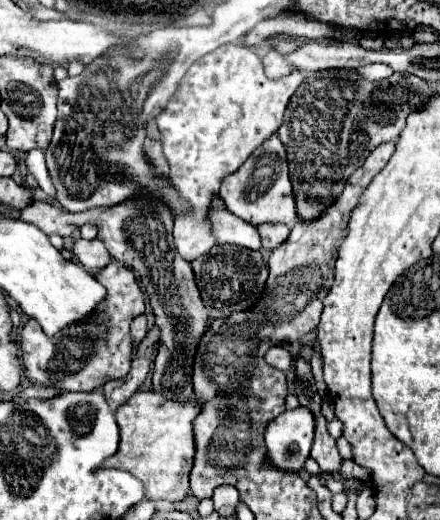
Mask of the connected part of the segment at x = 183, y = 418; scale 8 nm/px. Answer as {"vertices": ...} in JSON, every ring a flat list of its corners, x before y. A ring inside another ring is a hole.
{"vertices":[[134,392,134,396,116,410,120,446,106,464,110,468,120,468,136,476,146,486,148,500,184,500,188,496,188,476,196,452,192,422,200,414,200,410,200,400,176,402,164,398,158,392]]}

